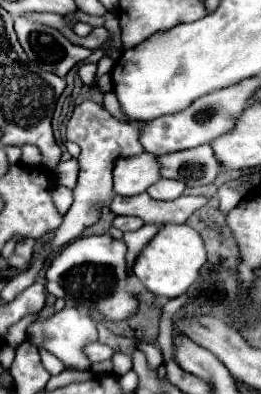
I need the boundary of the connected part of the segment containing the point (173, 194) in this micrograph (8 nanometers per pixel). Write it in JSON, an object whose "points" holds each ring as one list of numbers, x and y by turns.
{"points":[[161,179,157,181,155,185,151,185,147,189,147,193,153,197,153,199,163,199,163,201,169,201,169,199,177,199,185,189,185,183,181,181,173,181,173,179]]}

